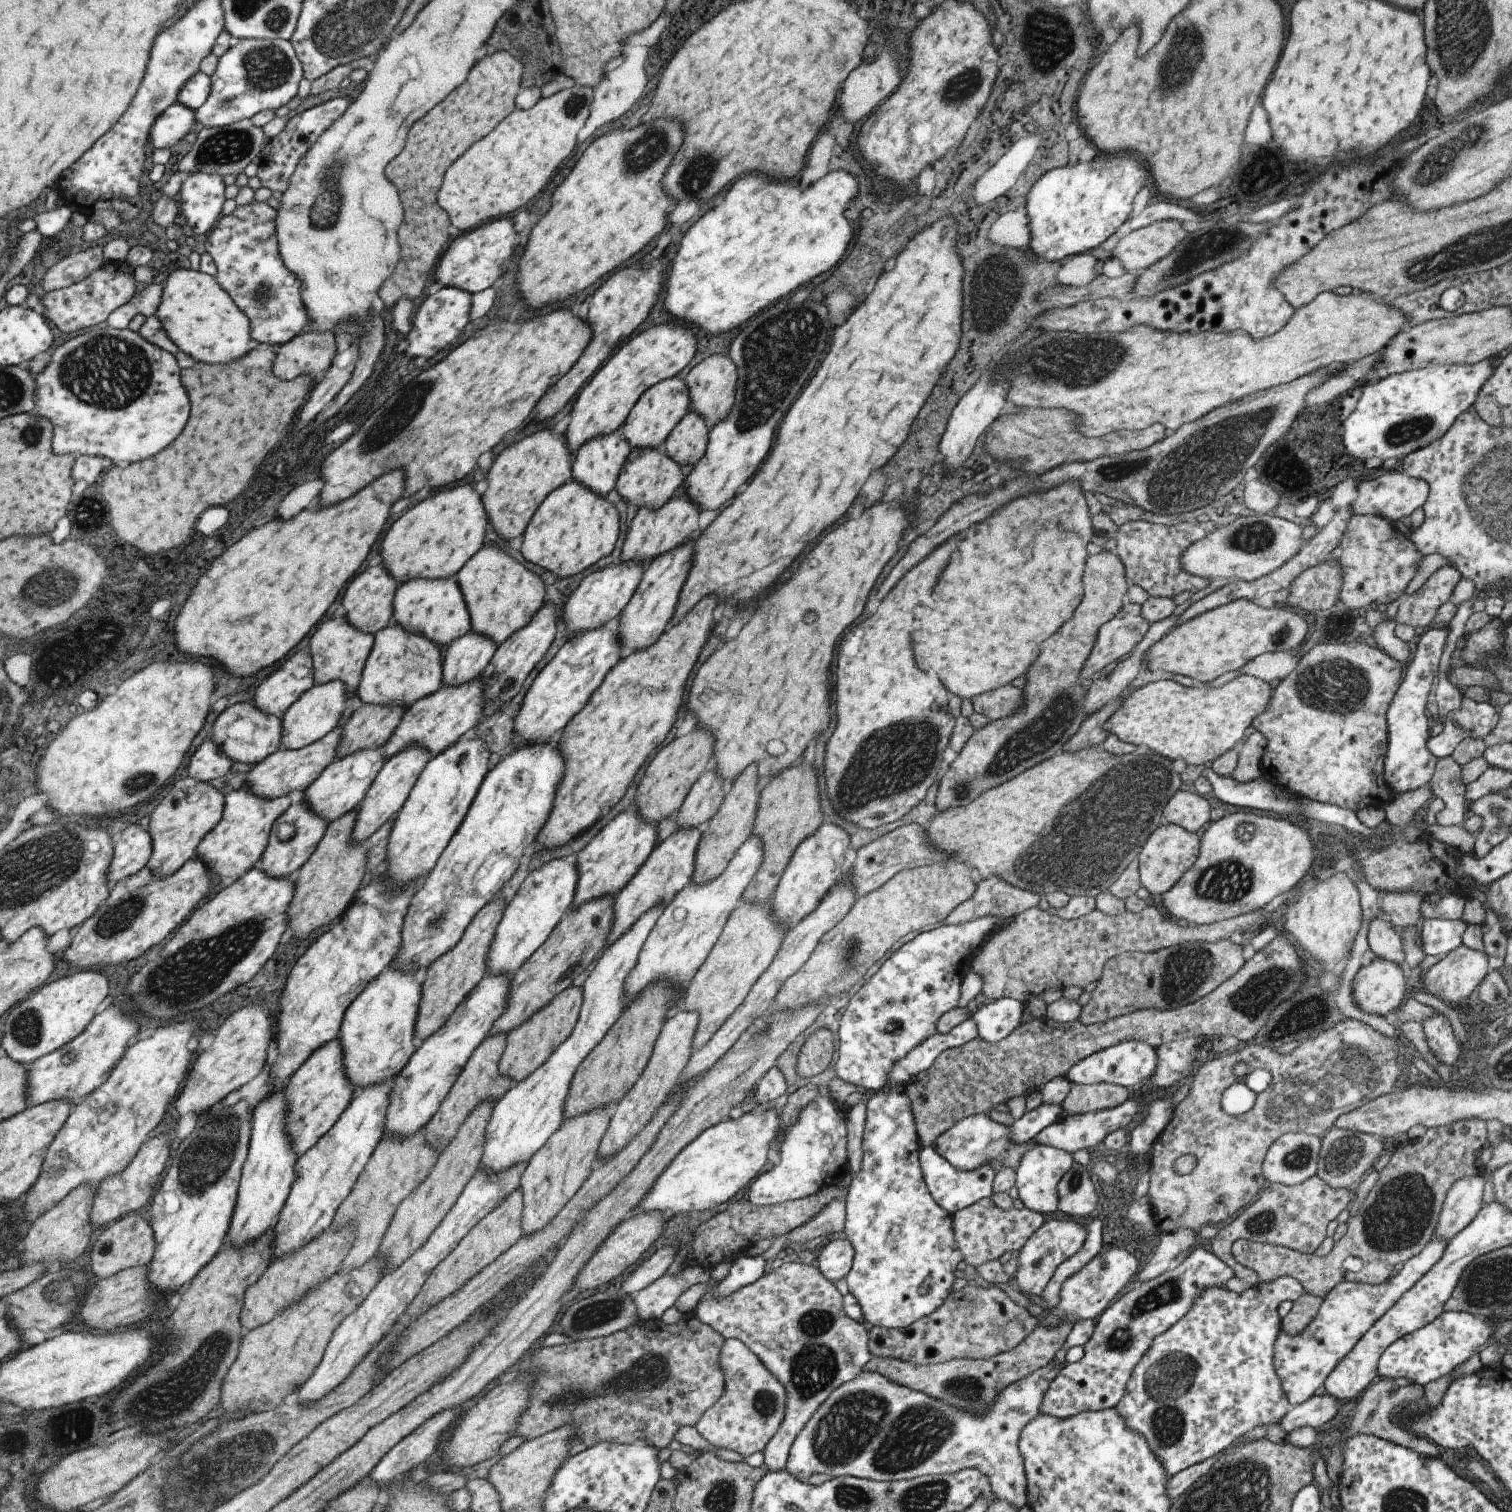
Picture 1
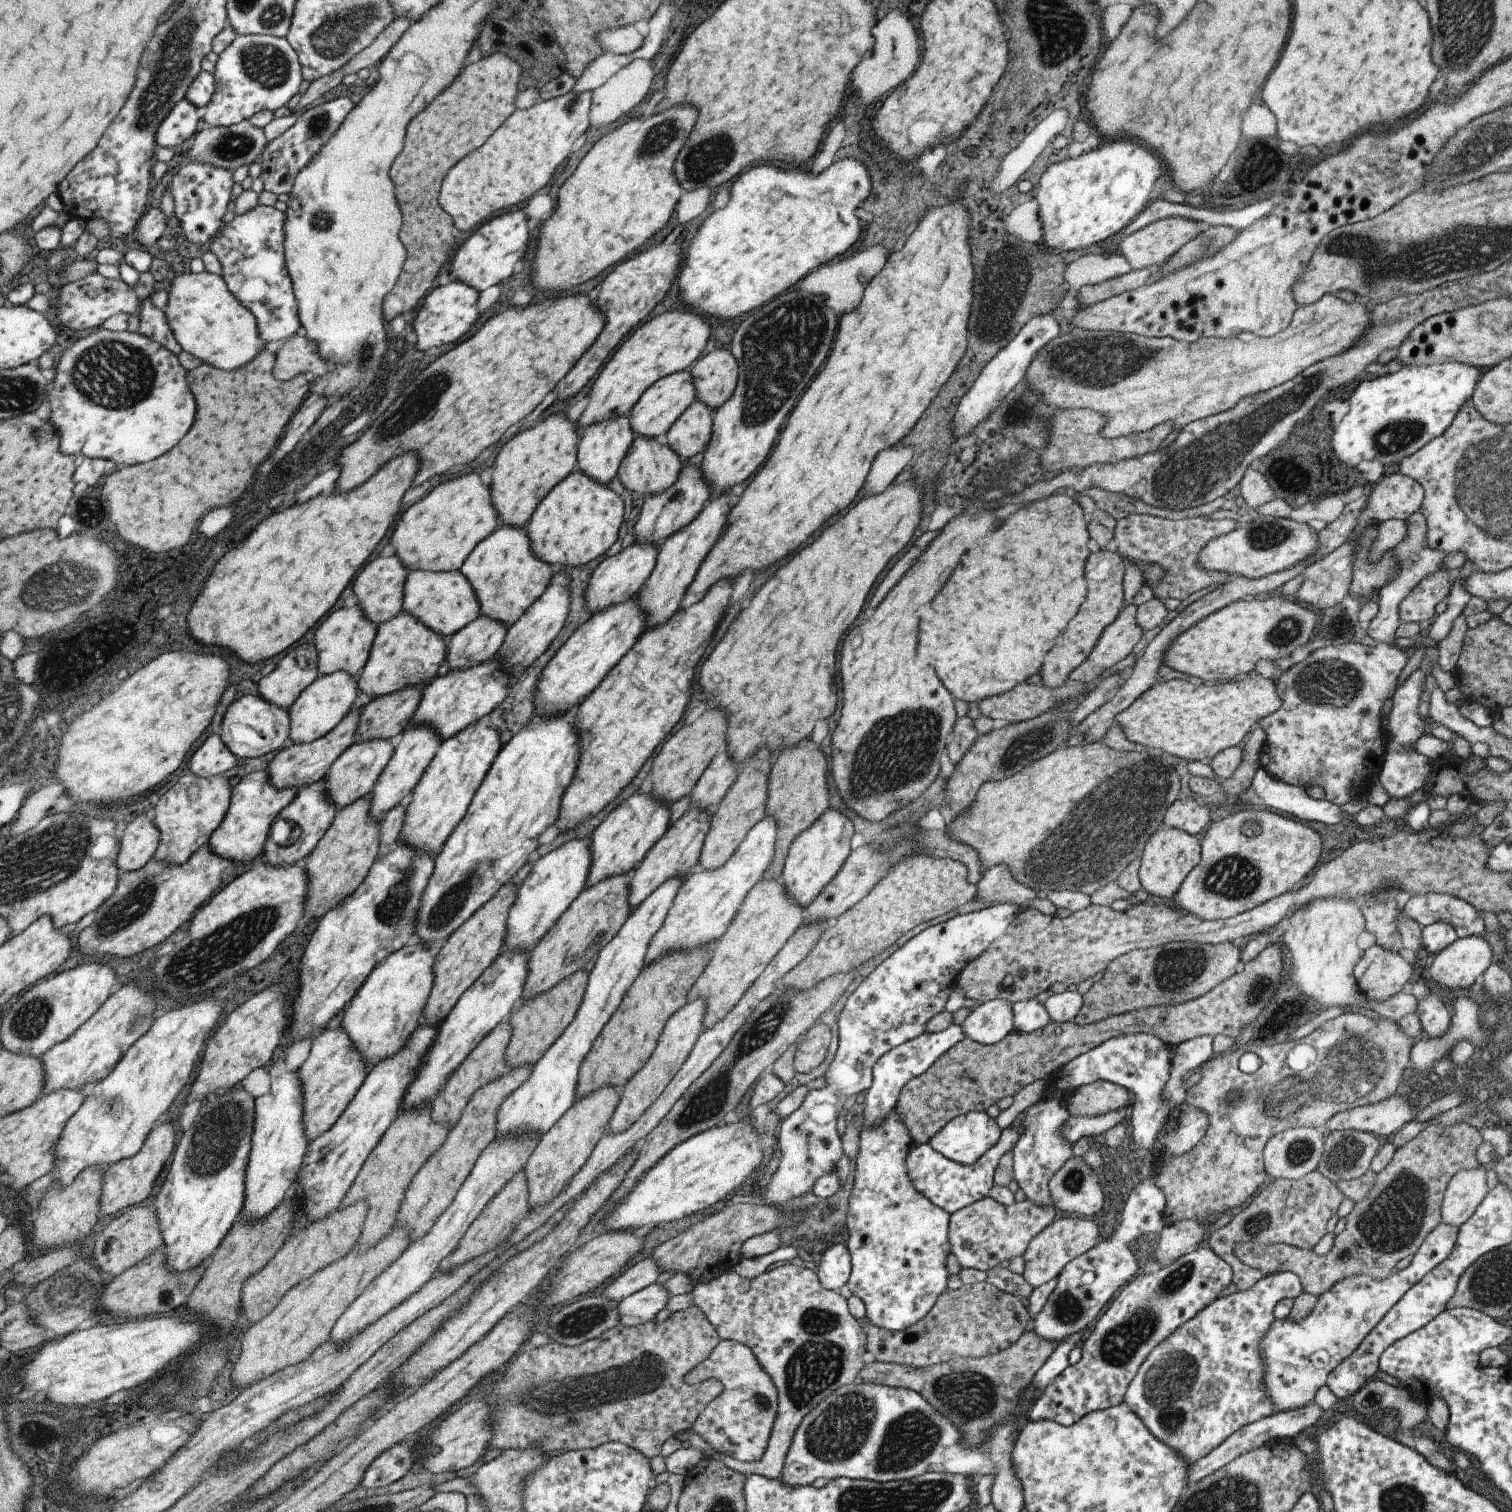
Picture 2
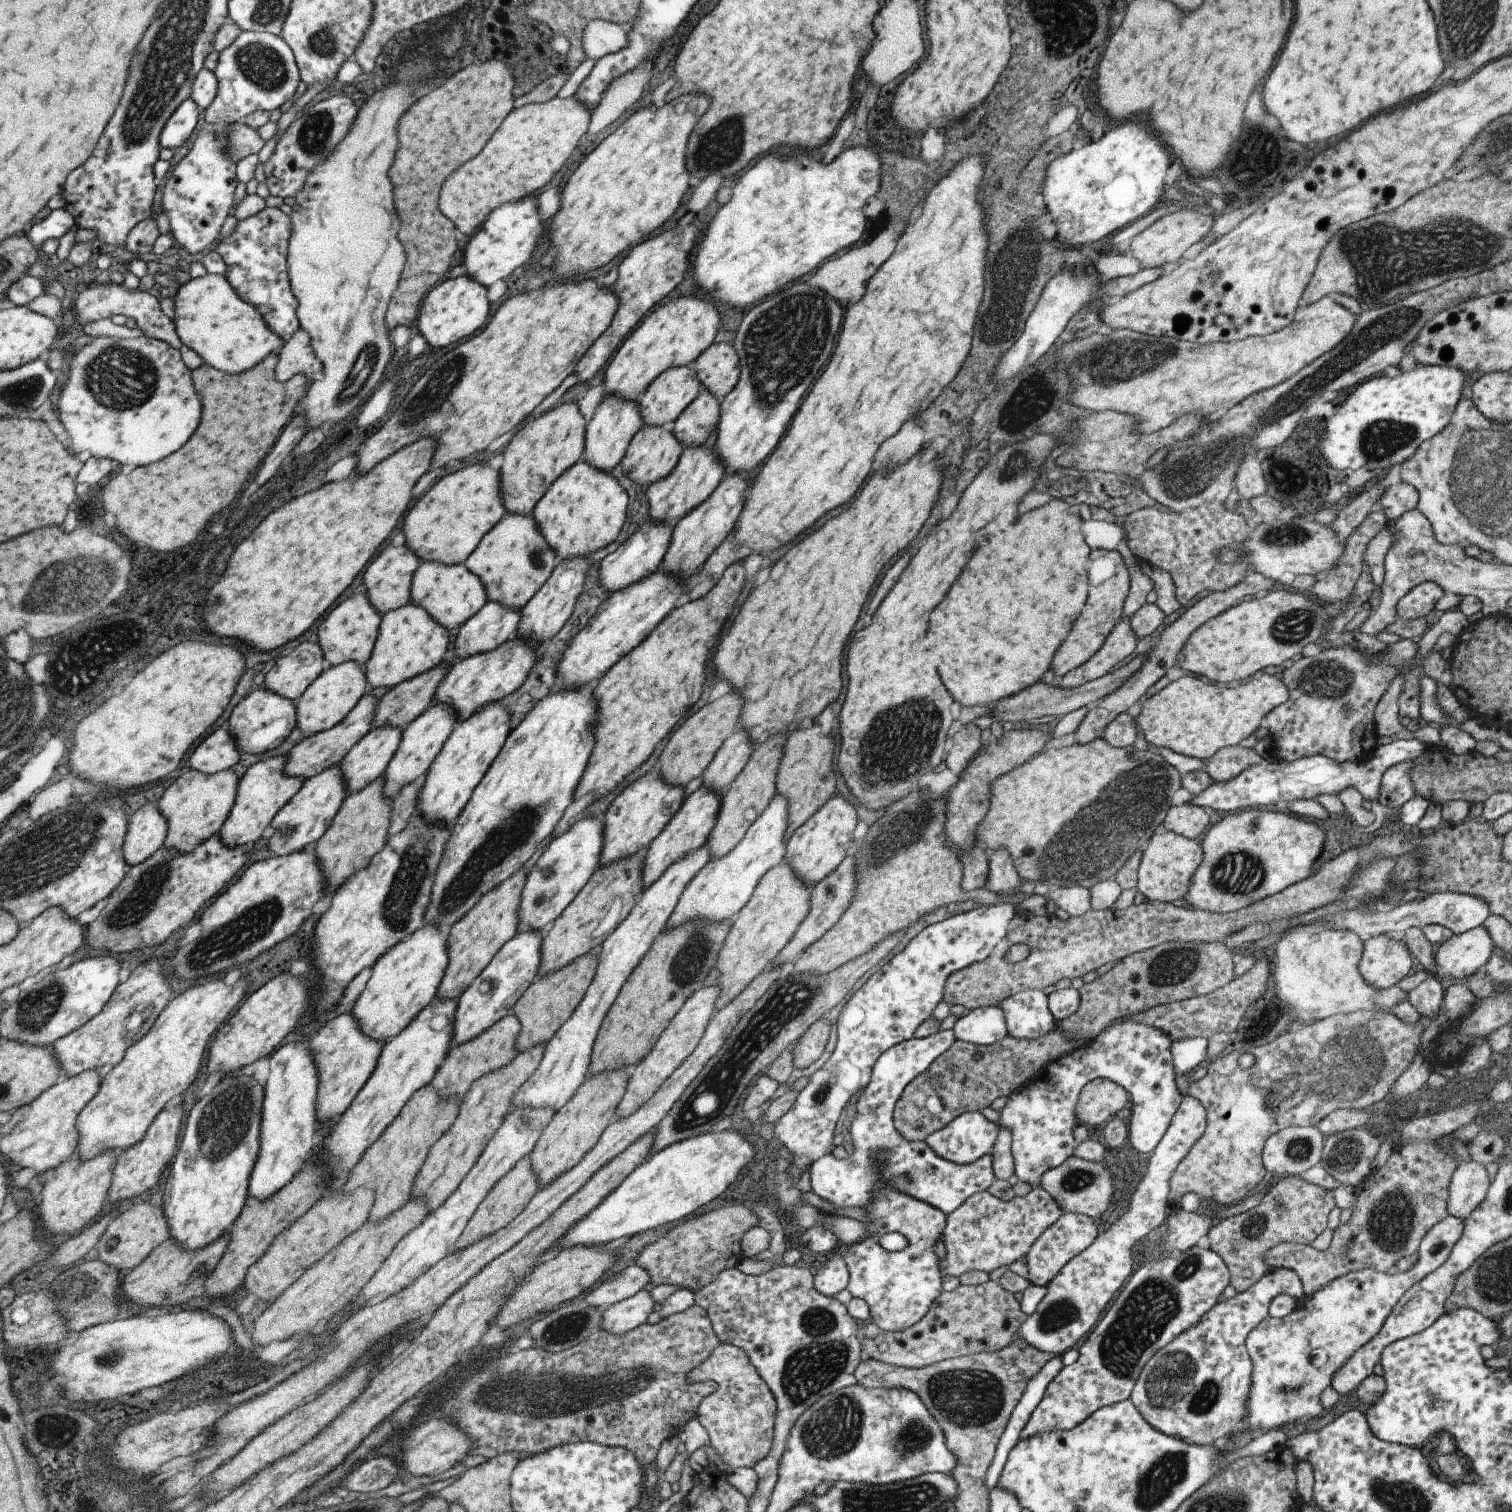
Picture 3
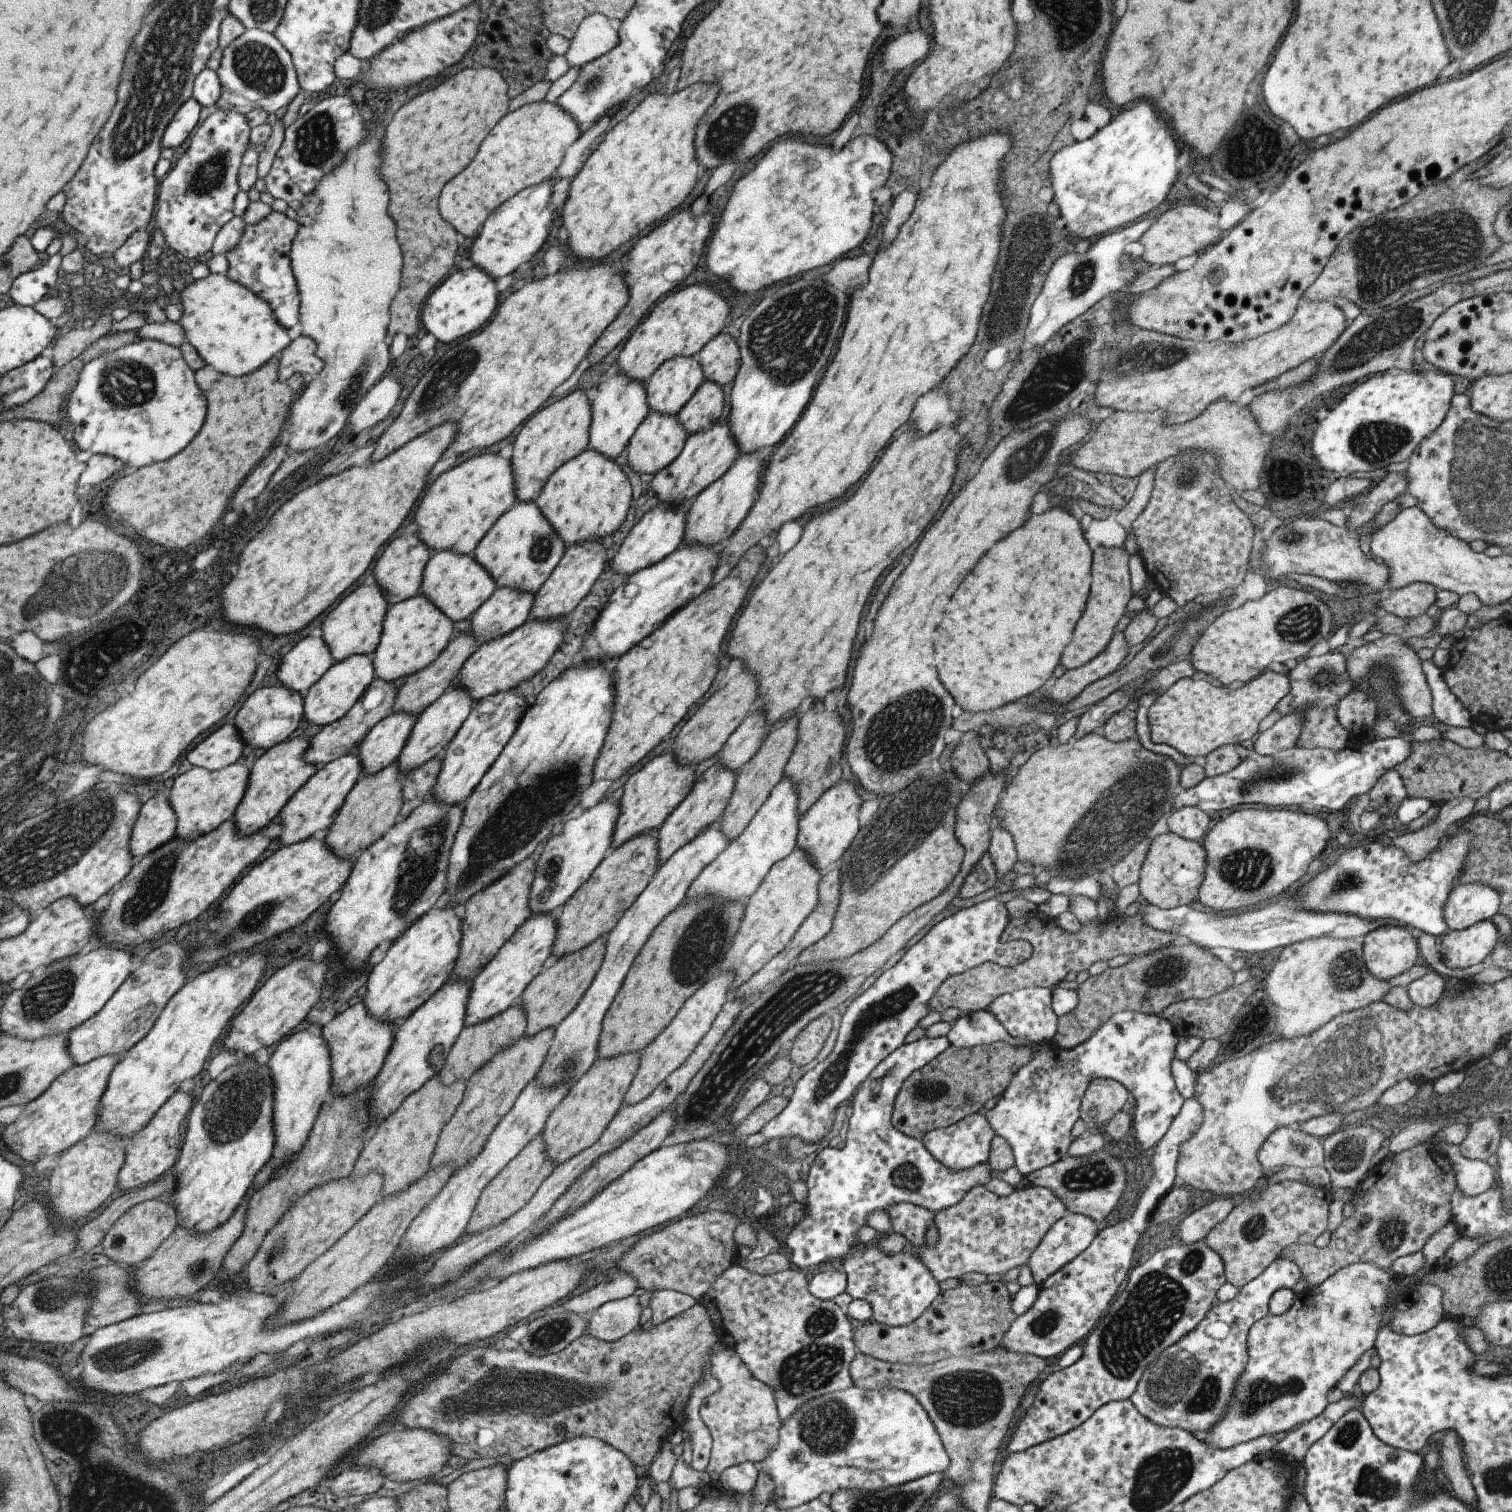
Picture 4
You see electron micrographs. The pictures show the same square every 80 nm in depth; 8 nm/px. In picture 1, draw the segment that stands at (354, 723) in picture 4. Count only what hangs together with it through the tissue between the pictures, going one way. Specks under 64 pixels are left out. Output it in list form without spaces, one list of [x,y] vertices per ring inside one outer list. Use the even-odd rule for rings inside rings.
[[[339,727],[330,730],[324,737],[318,738],[309,746],[291,750],[281,748],[276,753],[268,756],[264,761],[257,763],[247,774],[243,785],[247,784],[252,787],[252,791],[264,799],[278,799],[287,794],[291,794],[293,790],[307,790],[313,780],[315,780],[321,772],[333,762],[335,752],[339,748],[343,736],[343,728]]]

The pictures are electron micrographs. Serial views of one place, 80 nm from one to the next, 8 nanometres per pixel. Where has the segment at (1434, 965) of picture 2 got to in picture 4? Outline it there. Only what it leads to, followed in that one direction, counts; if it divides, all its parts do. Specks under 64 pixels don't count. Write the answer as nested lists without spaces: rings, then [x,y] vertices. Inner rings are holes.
[[[1485,919],[1460,931],[1450,931],[1446,935],[1443,934],[1436,941],[1436,945],[1441,960],[1447,968],[1467,970],[1481,966],[1483,958],[1492,952],[1494,946],[1498,943],[1497,940],[1499,940],[1499,934],[1495,930],[1495,925],[1490,919]]]

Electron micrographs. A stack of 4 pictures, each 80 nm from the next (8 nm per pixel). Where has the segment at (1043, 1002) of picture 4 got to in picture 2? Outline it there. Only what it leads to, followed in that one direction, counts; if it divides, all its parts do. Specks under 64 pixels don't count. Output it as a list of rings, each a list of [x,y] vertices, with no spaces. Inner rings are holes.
[[[1033,999],[1015,1001],[1012,1003],[1012,1018],[1009,1020],[1009,1030],[1028,1033],[1041,1028],[1050,1018],[1044,1006]]]

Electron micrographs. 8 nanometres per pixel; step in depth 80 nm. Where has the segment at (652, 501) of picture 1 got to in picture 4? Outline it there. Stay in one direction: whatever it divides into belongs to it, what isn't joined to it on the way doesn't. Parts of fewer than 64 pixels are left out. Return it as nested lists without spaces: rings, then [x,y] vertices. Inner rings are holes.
[[[648,412],[627,441],[625,460],[628,467],[639,474],[654,474],[671,464],[681,452],[688,434],[682,429],[676,416]]]

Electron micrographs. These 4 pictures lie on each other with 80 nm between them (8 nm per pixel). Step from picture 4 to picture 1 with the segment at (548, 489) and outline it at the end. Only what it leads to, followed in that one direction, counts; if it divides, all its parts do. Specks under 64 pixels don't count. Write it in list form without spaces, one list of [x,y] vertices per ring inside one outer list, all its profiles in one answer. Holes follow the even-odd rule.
[[[573,481],[552,490],[543,499],[522,532],[518,550],[525,562],[543,568],[556,579],[572,577],[613,550],[618,522],[613,502]]]

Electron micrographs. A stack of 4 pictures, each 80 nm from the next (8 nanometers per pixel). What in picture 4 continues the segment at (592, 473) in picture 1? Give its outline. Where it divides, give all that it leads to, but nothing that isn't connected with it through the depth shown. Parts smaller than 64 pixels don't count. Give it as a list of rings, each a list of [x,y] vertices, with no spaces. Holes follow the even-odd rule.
[[[618,371],[613,378],[596,388],[597,397],[590,406],[590,425],[588,426],[587,449],[614,461],[626,448],[627,441],[633,436],[639,423],[649,412],[643,383],[630,379]]]

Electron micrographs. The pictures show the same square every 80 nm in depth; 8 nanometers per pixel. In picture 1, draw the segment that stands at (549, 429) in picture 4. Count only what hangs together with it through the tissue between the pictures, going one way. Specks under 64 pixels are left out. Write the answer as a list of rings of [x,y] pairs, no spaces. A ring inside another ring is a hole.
[[[549,430],[535,432],[521,442],[505,448],[485,474],[487,488],[481,496],[481,504],[488,523],[495,534],[507,542],[521,536],[532,514],[543,499],[570,476],[572,456],[564,441],[564,434],[551,438]]]

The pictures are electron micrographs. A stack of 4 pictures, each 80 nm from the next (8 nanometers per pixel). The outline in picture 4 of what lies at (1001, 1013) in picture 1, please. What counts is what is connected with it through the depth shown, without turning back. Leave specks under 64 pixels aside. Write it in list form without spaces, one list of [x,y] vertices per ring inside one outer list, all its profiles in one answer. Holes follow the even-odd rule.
[[[985,1009],[965,1013],[964,1017],[952,1021],[947,1037],[950,1045],[954,1047],[973,1048],[994,1042],[1008,1042],[1012,1045],[1029,1045],[1030,1049],[1034,1050],[1034,1057],[1013,1075],[1007,1088],[1000,1094],[997,1104],[984,1116],[994,1130],[994,1134],[1001,1135],[1008,1142],[1012,1150],[1015,1170],[1023,1177],[1067,1156],[1068,1144],[1071,1142],[1069,1131],[1075,1124],[1075,1120],[1079,1118],[1078,1108],[1082,1094],[1089,1081],[1094,1078],[1103,1077],[1116,1080],[1134,1097],[1135,1111],[1131,1115],[1134,1142],[1141,1152],[1153,1149],[1182,1105],[1183,1099],[1175,1088],[1170,1071],[1179,1035],[1175,1034],[1172,1026],[1165,1019],[1158,1018],[1157,1015],[1131,1011],[1117,1012],[1095,1029],[1087,1040],[1070,1049],[1059,1048],[1052,1042],[1049,1044],[1027,1043],[1014,1039],[1007,1034],[996,1016]]]

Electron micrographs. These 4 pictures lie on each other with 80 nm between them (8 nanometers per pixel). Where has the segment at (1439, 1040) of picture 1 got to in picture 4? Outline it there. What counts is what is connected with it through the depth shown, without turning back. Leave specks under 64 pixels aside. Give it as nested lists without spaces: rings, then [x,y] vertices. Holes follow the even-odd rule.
[[[1429,969],[1425,976],[1411,982],[1405,989],[1413,1006],[1425,1008],[1442,998],[1445,982],[1441,975]]]

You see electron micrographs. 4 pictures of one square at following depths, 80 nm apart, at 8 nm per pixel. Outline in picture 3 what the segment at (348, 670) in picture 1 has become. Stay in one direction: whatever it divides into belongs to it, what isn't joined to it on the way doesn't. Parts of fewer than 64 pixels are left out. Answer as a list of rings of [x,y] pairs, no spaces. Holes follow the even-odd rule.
[[[364,592],[355,597],[350,596],[345,602],[337,604],[333,610],[329,610],[329,614],[321,620],[321,624],[317,628],[318,643],[329,667],[346,662],[361,664],[363,667],[372,654],[380,626],[380,616]]]

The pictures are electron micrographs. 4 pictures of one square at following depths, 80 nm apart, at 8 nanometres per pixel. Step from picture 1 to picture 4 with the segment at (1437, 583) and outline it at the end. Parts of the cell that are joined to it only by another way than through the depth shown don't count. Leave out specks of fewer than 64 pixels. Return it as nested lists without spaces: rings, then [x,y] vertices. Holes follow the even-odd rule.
[[[1413,583],[1403,588],[1382,593],[1377,600],[1377,610],[1402,619],[1423,615],[1434,604],[1437,588],[1429,583]]]

